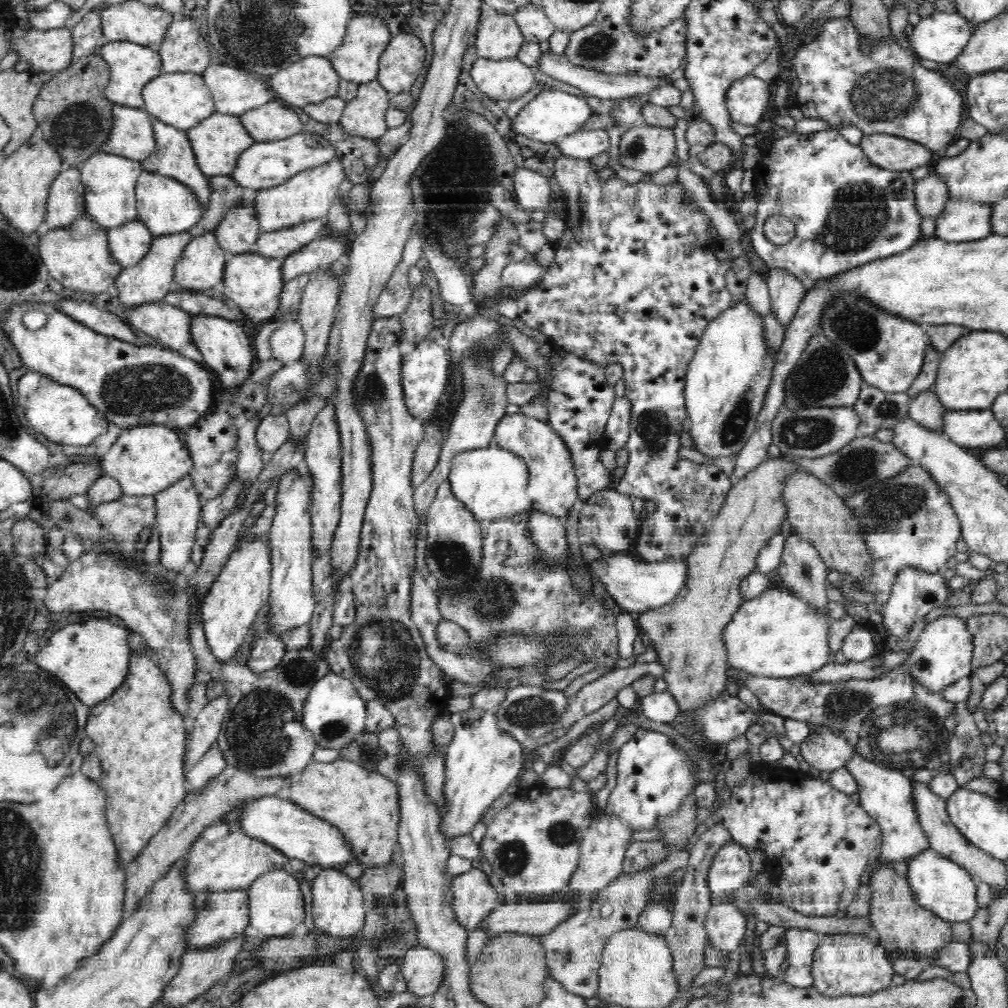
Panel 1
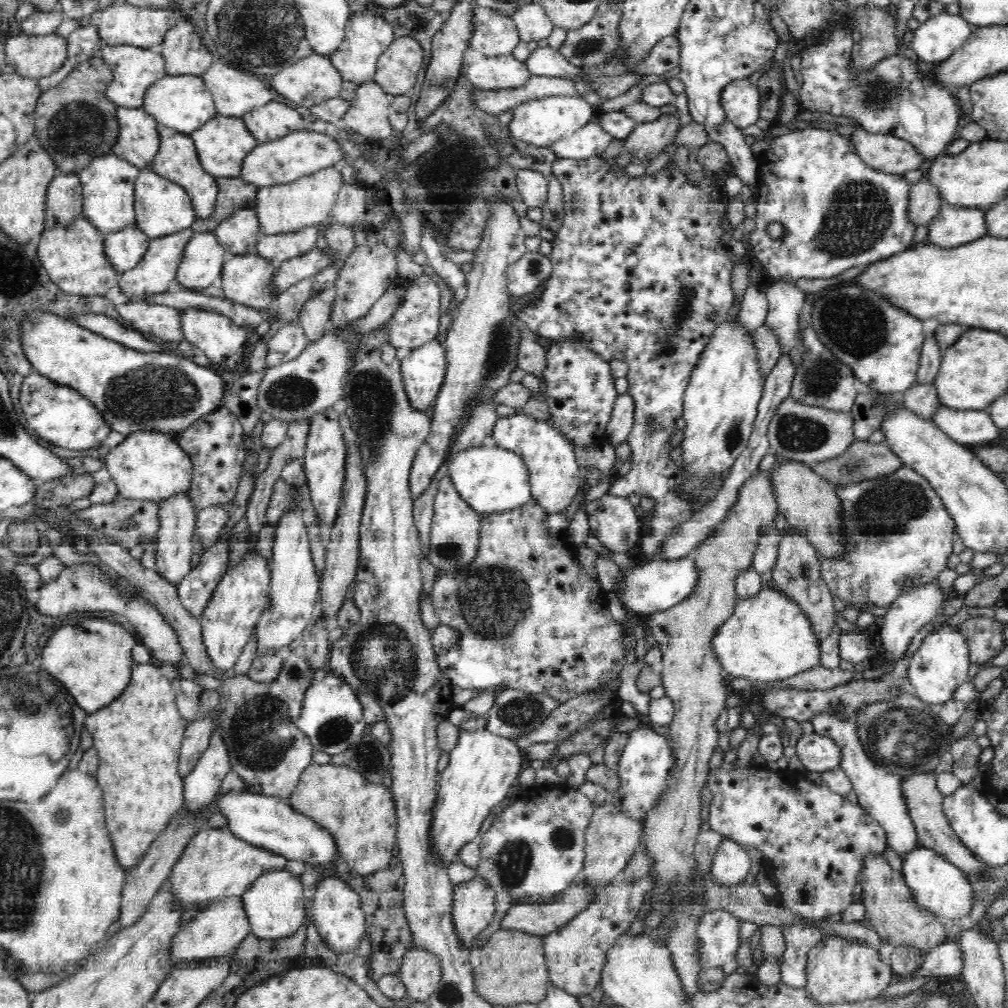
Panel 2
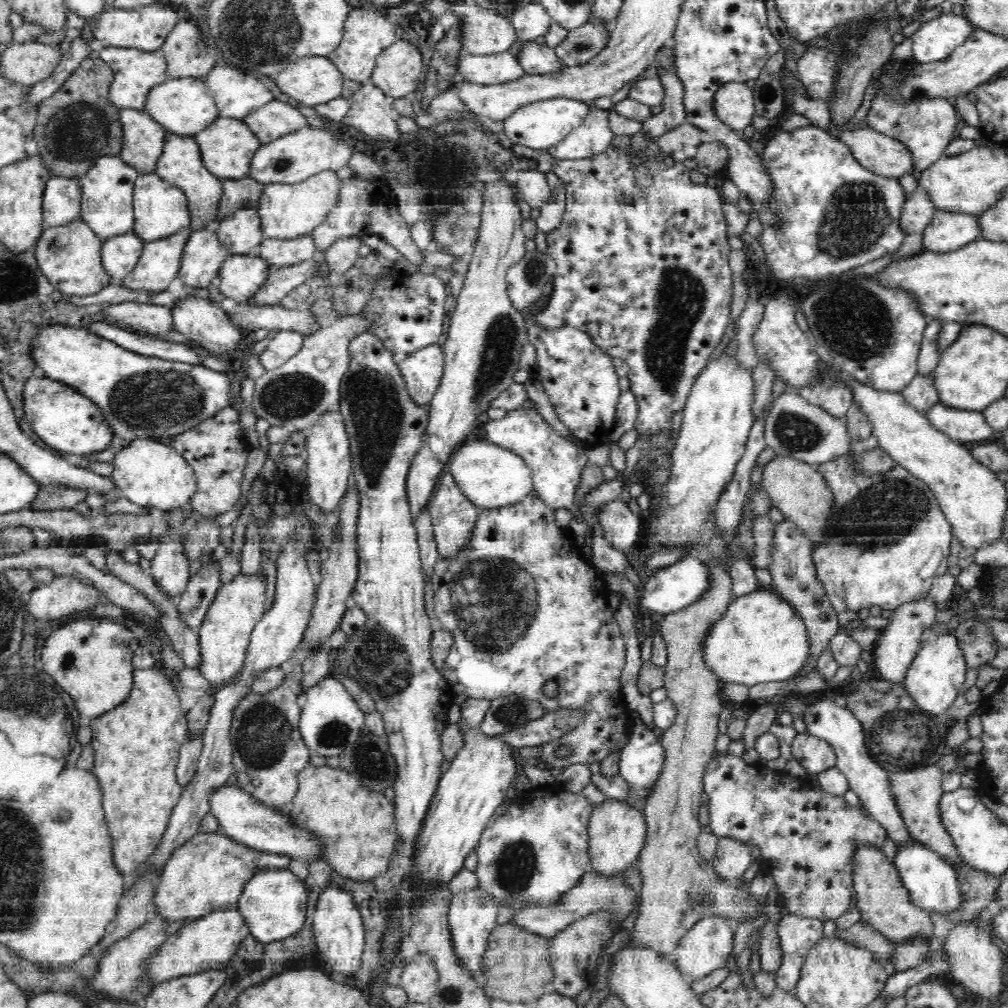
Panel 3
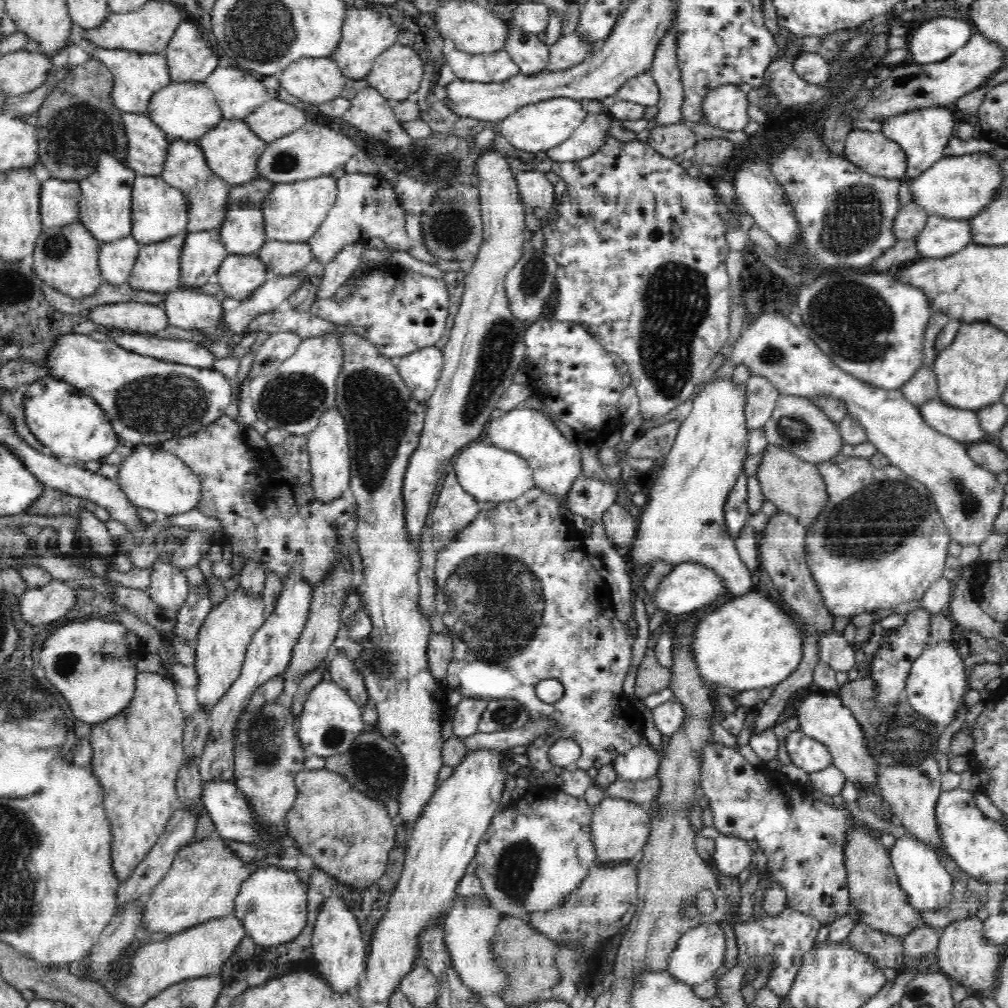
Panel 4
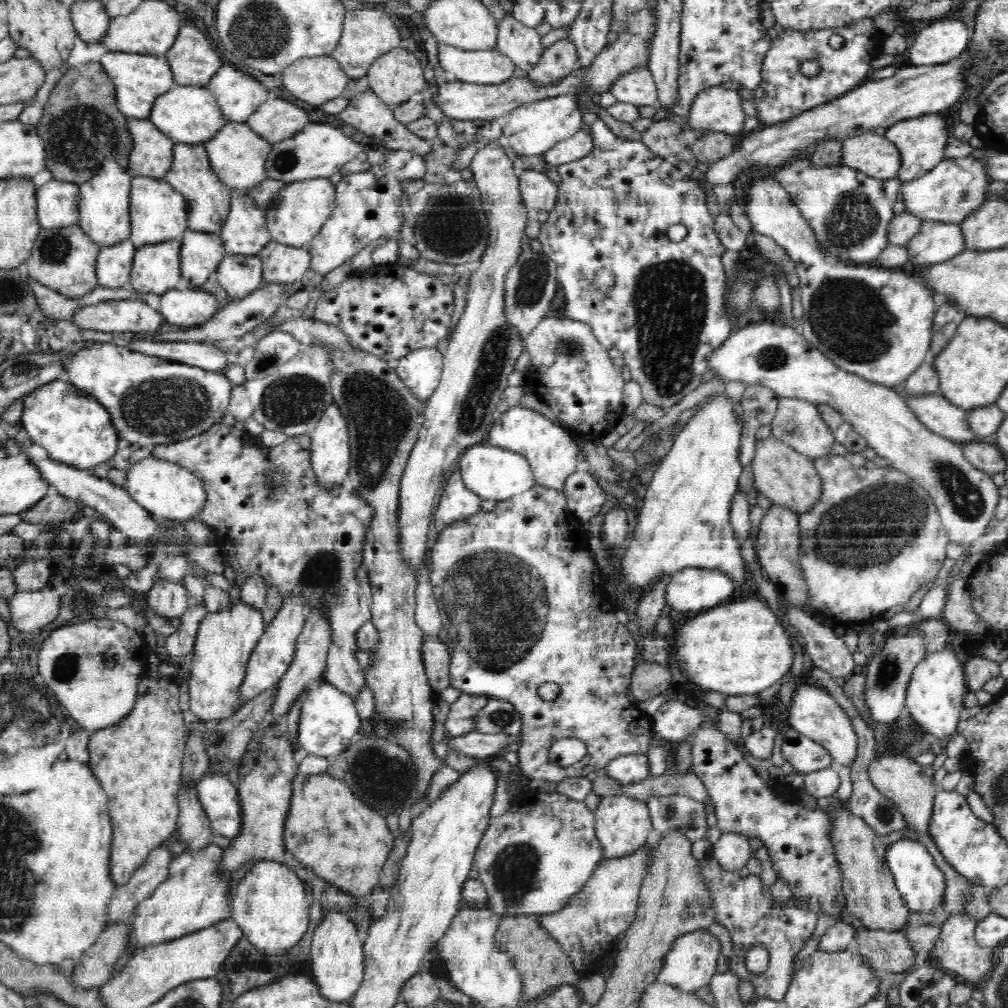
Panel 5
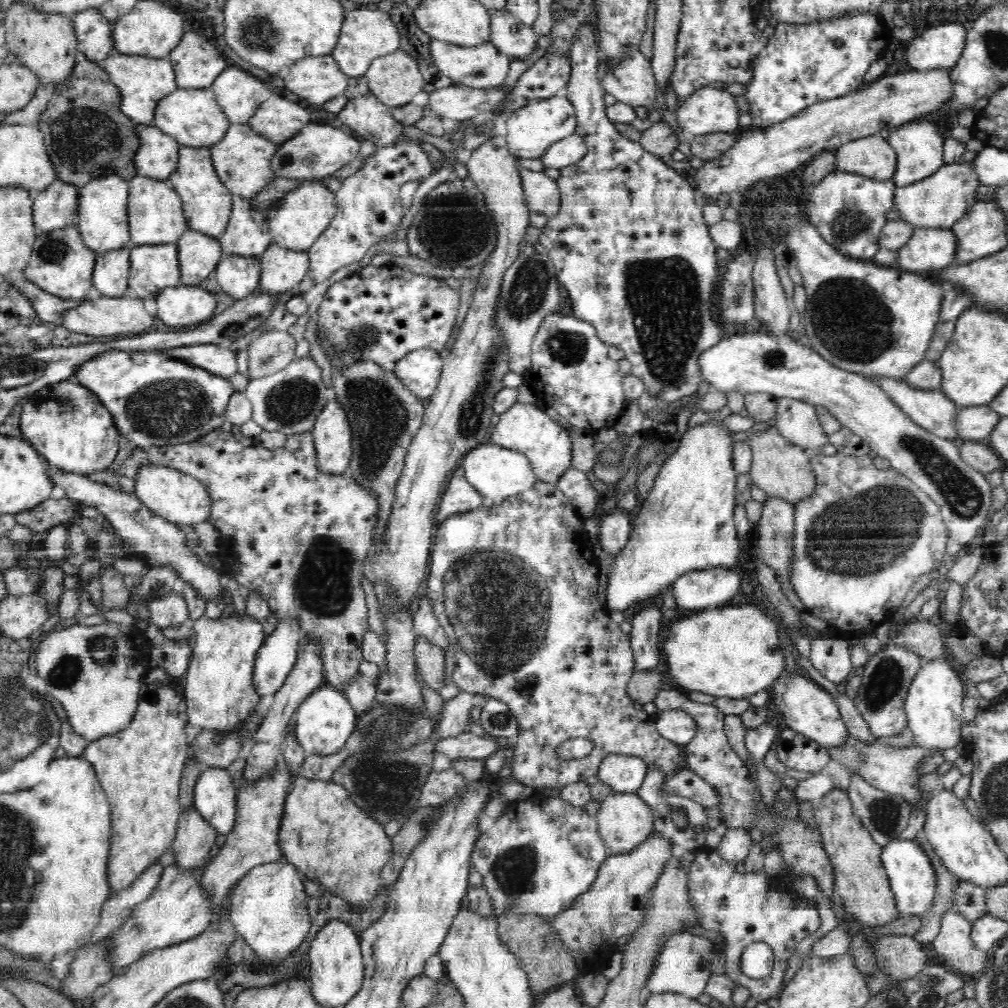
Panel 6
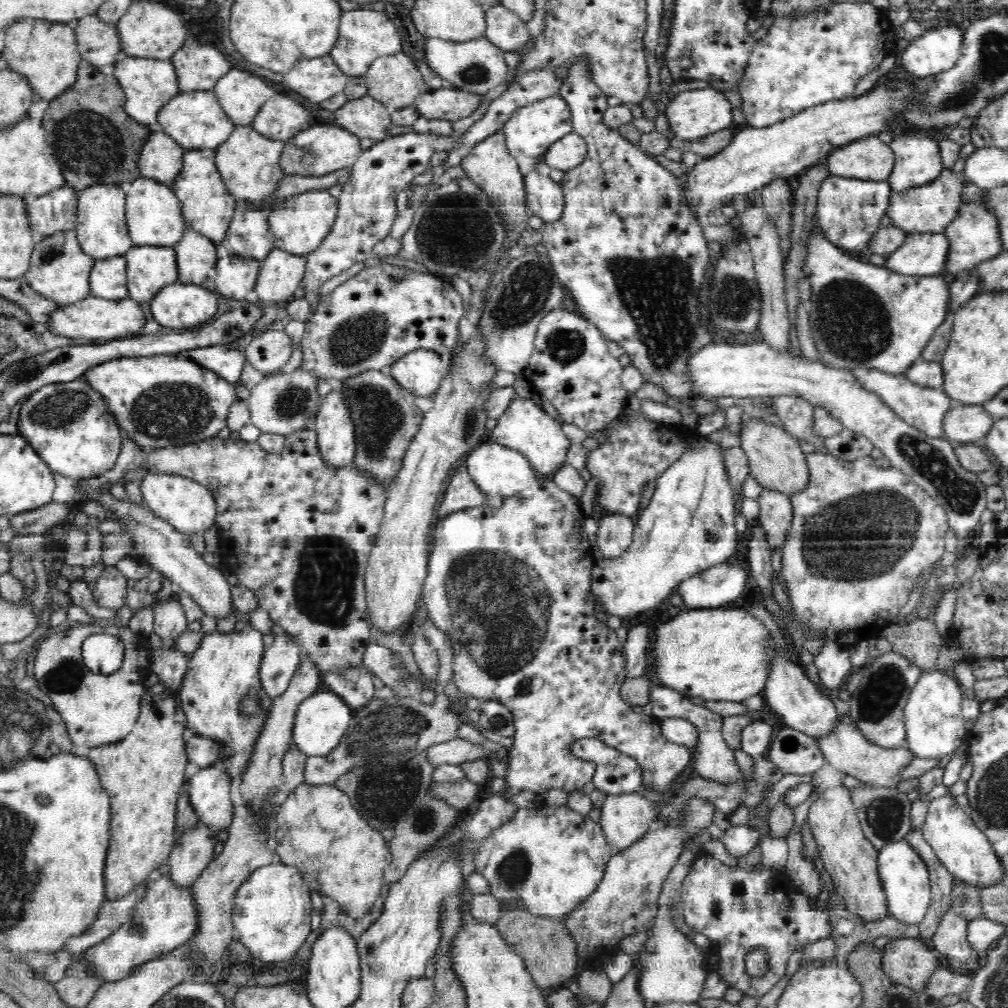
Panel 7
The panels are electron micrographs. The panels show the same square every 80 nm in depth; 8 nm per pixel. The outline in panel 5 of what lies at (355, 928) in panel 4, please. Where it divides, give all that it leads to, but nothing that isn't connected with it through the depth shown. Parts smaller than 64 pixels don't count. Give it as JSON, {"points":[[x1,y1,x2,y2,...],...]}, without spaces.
{"points":[[332,911,322,918,312,936,310,956,313,981,320,986,321,996,330,1002,349,1001,362,984,365,971,364,946,361,933,348,915]]}

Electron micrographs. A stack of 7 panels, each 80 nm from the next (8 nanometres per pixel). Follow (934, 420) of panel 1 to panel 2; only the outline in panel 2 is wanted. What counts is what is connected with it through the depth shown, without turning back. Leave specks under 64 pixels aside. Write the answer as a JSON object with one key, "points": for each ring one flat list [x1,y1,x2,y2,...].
{"points":[[916,382,901,394,901,398,906,408,931,422,938,407,942,406,933,383]]}

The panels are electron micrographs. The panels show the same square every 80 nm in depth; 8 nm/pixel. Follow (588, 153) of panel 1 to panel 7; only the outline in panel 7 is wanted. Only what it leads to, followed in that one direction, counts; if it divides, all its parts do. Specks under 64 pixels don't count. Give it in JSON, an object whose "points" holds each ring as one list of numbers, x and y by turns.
{"points":[[573,130,550,146,543,161,551,168,570,171,572,168,580,166,586,160,587,154,588,145,584,137]]}

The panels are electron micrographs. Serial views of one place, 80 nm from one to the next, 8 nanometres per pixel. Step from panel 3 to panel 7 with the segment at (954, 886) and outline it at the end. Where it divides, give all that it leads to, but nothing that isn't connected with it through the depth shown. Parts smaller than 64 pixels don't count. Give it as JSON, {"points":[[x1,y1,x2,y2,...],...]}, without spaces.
{"points":[[905,839,884,846,878,853,878,874,886,895,890,915,904,924,920,924,931,902,929,871,924,858]]}

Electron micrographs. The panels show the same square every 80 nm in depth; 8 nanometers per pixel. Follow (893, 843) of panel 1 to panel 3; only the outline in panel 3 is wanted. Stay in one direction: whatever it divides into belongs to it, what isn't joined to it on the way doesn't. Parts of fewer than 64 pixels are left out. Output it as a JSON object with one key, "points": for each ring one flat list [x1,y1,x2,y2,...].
{"points":[[825,699,824,701,814,701,813,705,805,710,802,720,805,722,808,734,830,744,837,757,835,767,846,776,850,789,864,803,864,808,868,810,870,818,879,822,896,846,909,845,913,841,912,836,906,829,901,812,898,811,893,784,890,783,890,773,879,766,869,755,864,744,862,725,855,714,836,699]]}

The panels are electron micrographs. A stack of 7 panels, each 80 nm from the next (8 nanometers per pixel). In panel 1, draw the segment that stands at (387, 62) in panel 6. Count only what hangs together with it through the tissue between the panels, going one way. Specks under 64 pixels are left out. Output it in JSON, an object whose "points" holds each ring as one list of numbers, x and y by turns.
{"points":[[397,34,379,58,375,79,388,93,409,91,424,68,424,60,426,49,417,36]]}

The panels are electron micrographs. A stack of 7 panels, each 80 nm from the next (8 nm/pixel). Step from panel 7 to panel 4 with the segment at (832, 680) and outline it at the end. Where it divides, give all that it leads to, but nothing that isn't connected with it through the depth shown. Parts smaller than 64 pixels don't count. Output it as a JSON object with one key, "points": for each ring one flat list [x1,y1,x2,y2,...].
{"points":[[828,631,817,638,819,662,827,664,834,672,847,672,854,674,856,663,854,652,850,643,846,641,843,633]]}

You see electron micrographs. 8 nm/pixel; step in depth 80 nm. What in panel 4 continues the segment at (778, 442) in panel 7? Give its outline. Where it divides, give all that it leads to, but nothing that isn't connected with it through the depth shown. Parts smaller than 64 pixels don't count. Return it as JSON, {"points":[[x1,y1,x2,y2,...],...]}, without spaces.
{"points":[[768,444,763,450,758,468,757,479,765,500,770,500,777,506,778,510,794,517,804,528,814,526,821,510,828,502,826,483,822,475,819,474,817,465,802,460,784,447]]}

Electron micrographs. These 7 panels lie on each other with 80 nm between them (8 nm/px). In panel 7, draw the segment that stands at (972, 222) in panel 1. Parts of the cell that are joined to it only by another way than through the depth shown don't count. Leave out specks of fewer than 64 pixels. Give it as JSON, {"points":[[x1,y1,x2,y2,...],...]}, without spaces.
{"points":[[911,232,883,264,888,270,914,276,943,274,949,256,949,239,943,232]]}

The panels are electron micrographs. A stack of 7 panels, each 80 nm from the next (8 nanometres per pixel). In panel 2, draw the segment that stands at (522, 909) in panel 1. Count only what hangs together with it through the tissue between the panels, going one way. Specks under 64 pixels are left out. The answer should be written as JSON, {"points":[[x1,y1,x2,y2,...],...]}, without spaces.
{"points":[[581,881,567,888,560,900,550,904,512,905,500,923,500,929,510,929,536,935,548,936,563,927,574,916,581,914,595,898,598,888,585,888]]}

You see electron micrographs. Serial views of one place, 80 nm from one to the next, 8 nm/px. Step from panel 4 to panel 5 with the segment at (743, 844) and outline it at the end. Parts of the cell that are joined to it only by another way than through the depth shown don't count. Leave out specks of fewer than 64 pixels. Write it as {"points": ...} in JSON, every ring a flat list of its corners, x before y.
{"points":[[728,832,724,833,714,844,713,852,710,855,723,869,738,872,743,866,746,866,753,852,746,836]]}

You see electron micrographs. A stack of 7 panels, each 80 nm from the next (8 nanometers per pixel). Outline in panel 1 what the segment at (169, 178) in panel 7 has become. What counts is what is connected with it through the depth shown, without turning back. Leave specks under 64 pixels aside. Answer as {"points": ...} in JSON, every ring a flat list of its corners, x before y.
{"points":[[114,103,112,106,110,134,107,136,106,142,98,149,104,153,122,155,141,162,154,152,155,146,152,117,149,112,143,108,139,109]]}

